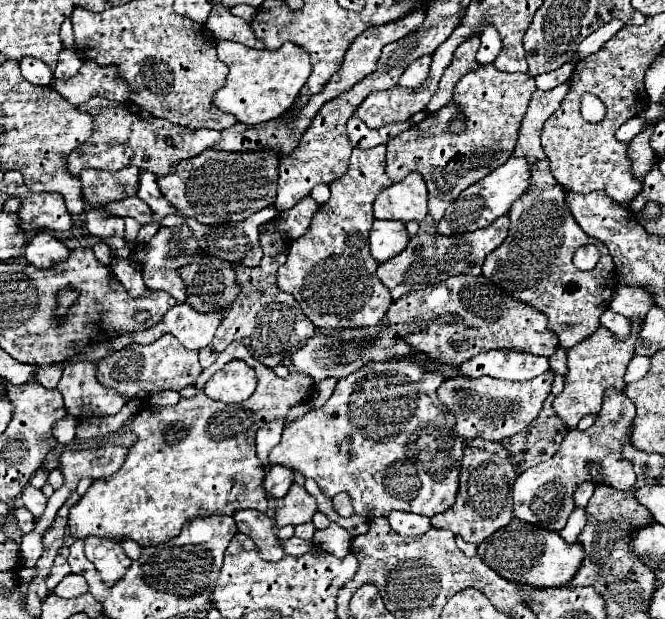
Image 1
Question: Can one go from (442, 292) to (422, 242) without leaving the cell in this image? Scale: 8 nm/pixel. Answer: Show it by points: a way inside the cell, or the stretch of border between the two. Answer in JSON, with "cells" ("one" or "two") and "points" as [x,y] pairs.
{"cells":"two","points":[[394,300],[404,297],[407,293],[423,290],[437,283],[442,283],[453,275],[479,276],[482,274]]}

